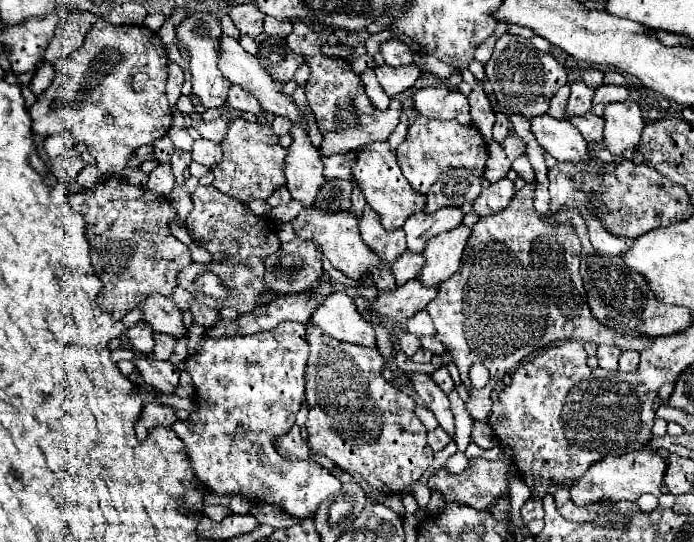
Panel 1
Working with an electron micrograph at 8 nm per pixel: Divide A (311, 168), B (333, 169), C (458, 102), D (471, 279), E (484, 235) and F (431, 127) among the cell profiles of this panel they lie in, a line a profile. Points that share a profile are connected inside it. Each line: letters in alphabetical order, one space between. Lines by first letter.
A
B
C
D E
F

